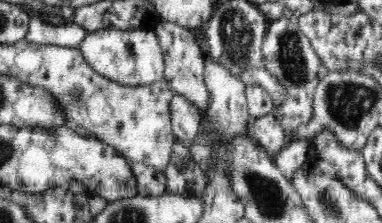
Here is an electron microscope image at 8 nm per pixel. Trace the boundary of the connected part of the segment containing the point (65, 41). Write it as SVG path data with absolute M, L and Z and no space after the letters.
M31 17L30 31L25 41L39 45L58 45L64 48L77 48L88 35L88 31L73 21L52 25L39 17Z

